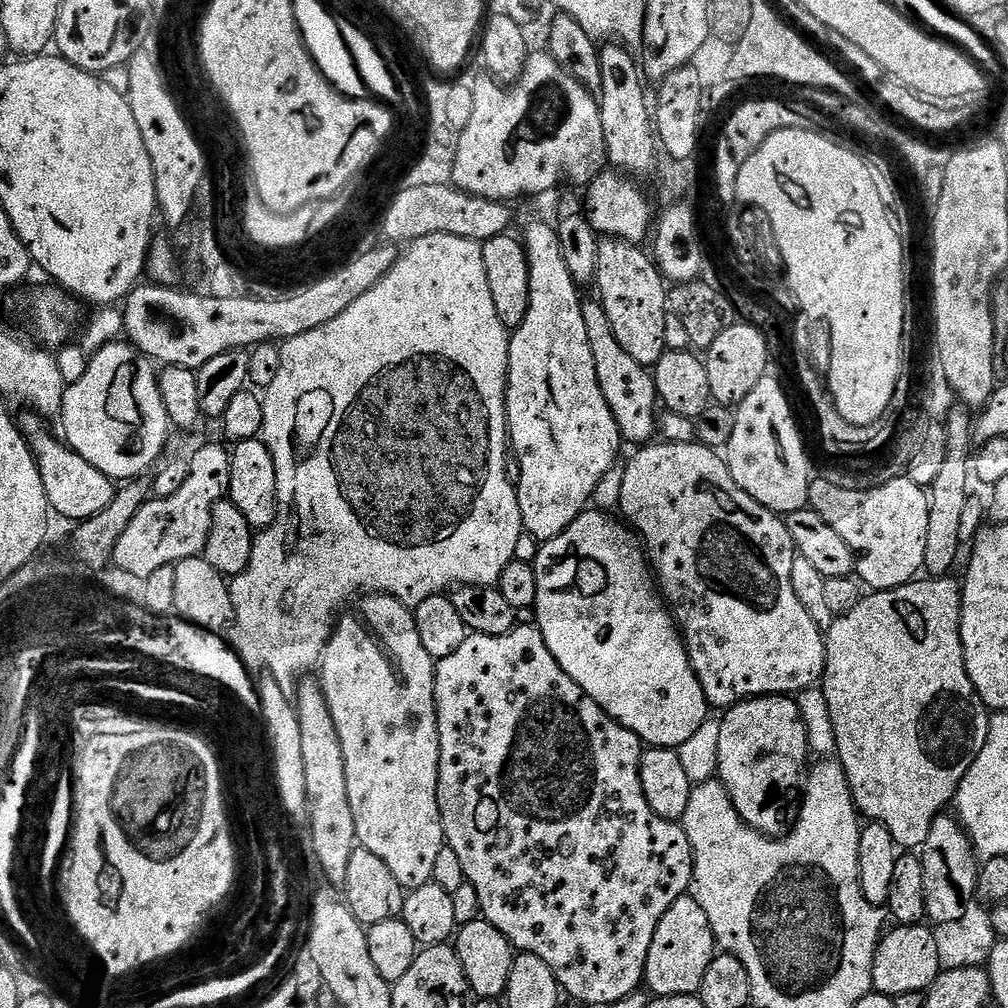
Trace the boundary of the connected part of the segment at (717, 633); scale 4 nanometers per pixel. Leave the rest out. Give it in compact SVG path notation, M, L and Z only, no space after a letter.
M649 442L637 447L636 452L623 465L622 492L619 511L624 511L623 519L638 533L646 555L650 561L651 571L658 581L659 591L663 599L670 605L670 611L682 633L684 649L688 652L688 661L702 686L705 698L713 709L727 710L741 700L750 700L754 696L786 696L799 694L808 688L815 688L821 683L824 674L824 642L825 633L814 626L814 618L806 614L802 602L794 595L794 586L790 583L790 570L794 567L797 548L791 540L790 531L786 530L783 519L771 512L766 506L754 502L750 494L746 494L734 482L728 469L727 459L717 449L708 448L704 444L665 444Z

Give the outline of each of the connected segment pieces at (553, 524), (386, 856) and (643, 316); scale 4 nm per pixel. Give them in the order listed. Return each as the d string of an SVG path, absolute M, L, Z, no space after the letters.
M532 220L524 228L522 243L525 251L528 252L530 302L528 303L526 316L522 318L522 322L511 333L508 342L508 389L504 395L504 405L508 416L510 452L511 455L516 457L520 467L520 482L516 485L516 497L522 510L524 531L529 537L532 535L536 542L543 542L552 540L558 534L562 534L562 530L566 530L566 526L570 526L570 522L574 522L574 518L578 518L580 513L589 507L594 488L598 482L601 482L608 471L617 467L616 455L620 452L622 437L618 430L618 422L614 422L614 414L610 414L610 406L606 406L605 399L602 398L602 386L598 386L598 370L594 370L594 354L590 351L590 338L586 334L586 318L584 317L582 296L576 293L578 285L572 279L570 271L563 262L557 229L551 223L548 225L544 220Z
M361 595L337 619L332 637L324 646L318 679L342 742L346 794L350 794L350 810L354 810L359 847L370 850L370 854L378 854L378 858L386 862L390 874L394 874L406 890L429 883L438 850L446 846L436 793L440 765L434 694L436 664L432 656L426 654L422 638L418 638L413 609L393 596Z
M604 238L597 246L597 266L594 288L597 288L600 305L610 318L610 330L618 338L618 346L634 358L634 362L651 366L662 358L666 350L664 339L668 336L670 313L666 281L643 247L626 240Z

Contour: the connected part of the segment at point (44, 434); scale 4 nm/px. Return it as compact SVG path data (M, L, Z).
M31 410L21 411L21 416L18 416L18 427L24 440L28 444L28 449L31 450L36 458L36 465L40 467L42 474L42 486L46 490L46 498L48 499L48 507L53 513L56 512L60 516L65 516L66 519L75 521L76 516L76 492L101 492L104 498L111 497L114 492L114 482L106 474L102 474L102 470L98 470L94 466L90 466L90 462L86 462L86 458L82 458L77 452L66 450L66 444L59 435L56 436L48 429L49 421L45 417L37 416Z

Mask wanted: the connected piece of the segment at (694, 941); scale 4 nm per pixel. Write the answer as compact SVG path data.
M682 895L676 899L674 906L670 906L670 910L666 910L666 914L662 914L658 930L654 930L654 942L650 942L643 983L646 988L648 984L647 991L656 998L695 996L702 986L702 978L706 978L706 966L710 966L717 954L718 945L710 918L706 918L706 910L698 906L692 895Z

